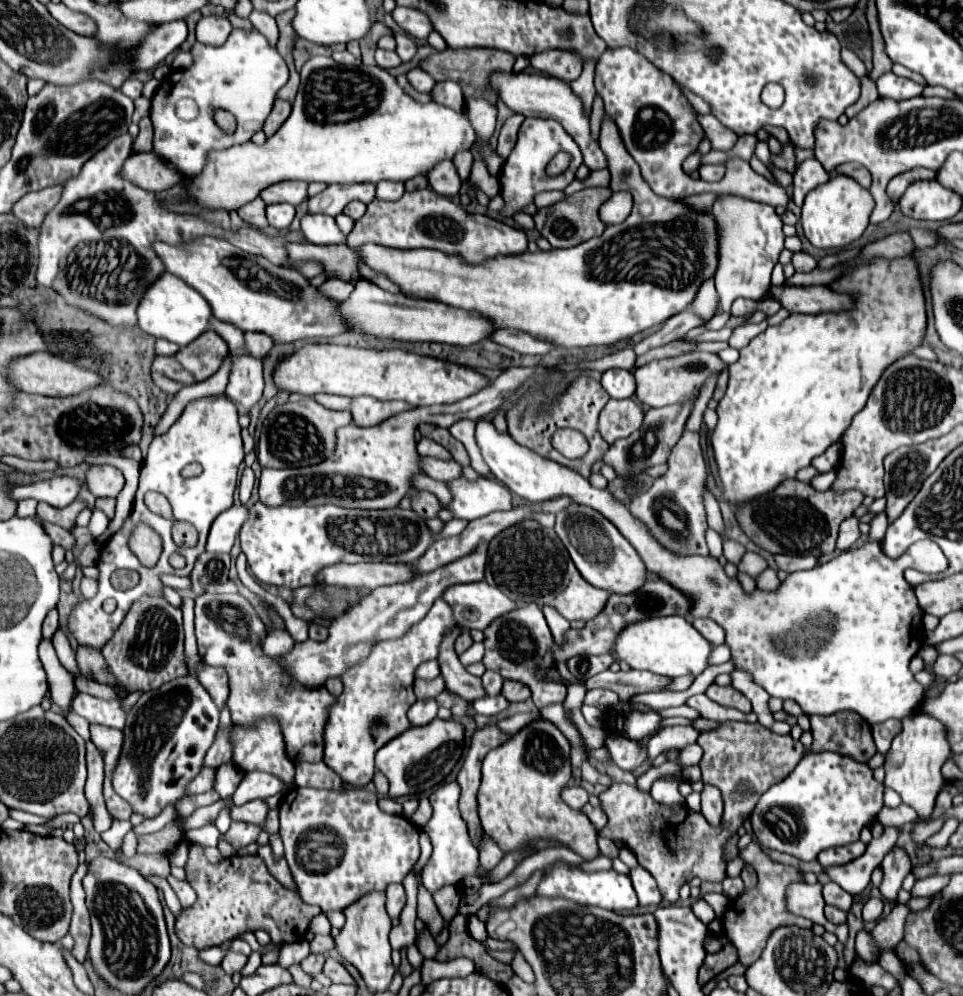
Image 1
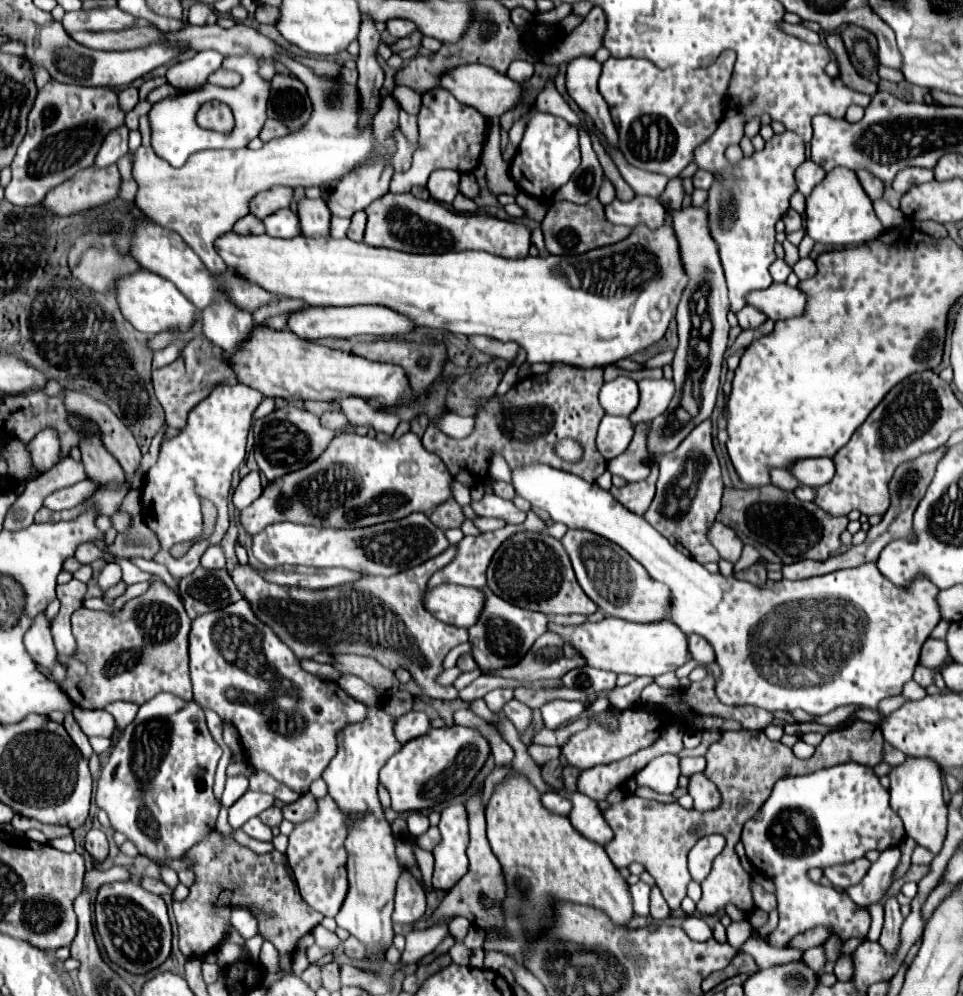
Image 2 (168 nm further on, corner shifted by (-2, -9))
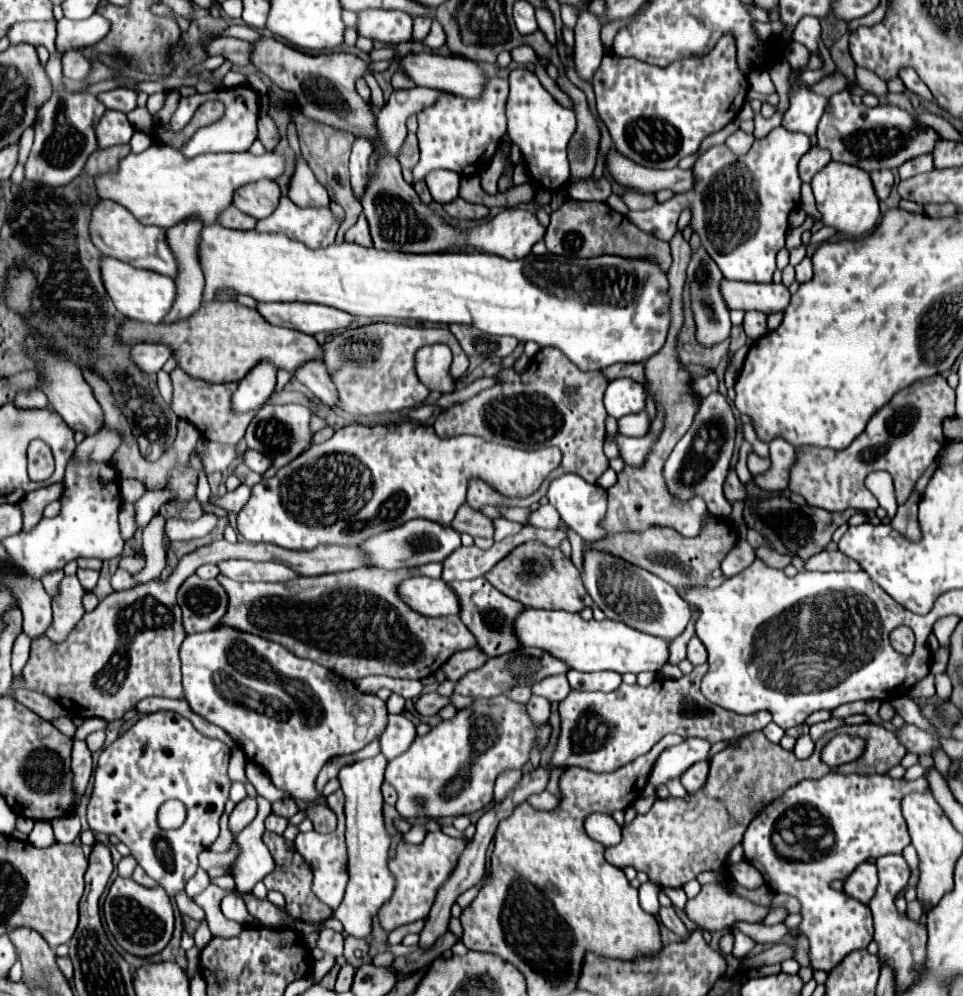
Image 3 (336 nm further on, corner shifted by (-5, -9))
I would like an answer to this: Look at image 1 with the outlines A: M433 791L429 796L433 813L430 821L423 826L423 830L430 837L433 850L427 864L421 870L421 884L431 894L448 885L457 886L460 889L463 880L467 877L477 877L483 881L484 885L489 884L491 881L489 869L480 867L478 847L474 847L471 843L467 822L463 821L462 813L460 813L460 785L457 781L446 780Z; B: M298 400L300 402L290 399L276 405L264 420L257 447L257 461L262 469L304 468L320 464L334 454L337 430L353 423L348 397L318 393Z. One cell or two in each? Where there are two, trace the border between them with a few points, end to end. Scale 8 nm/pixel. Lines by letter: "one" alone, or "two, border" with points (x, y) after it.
A: one
B: two, border (312, 398), (331, 409), (349, 410)

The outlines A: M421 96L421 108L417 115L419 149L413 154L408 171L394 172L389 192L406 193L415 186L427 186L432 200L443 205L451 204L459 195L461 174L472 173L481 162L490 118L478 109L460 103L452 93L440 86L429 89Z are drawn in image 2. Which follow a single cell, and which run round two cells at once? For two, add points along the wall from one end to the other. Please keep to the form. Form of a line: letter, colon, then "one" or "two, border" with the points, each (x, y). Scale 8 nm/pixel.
A: two, border (461, 173), (448, 168), (436, 169), (429, 175), (426, 181), (427, 185)

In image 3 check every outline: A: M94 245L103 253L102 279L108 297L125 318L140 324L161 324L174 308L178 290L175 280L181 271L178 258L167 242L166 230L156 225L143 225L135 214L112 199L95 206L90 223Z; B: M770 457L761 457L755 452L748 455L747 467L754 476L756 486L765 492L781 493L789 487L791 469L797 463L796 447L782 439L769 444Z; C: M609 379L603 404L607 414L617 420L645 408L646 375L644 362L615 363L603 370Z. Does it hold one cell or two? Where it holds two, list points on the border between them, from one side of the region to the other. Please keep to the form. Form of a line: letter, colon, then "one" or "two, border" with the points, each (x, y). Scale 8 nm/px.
A: two, border (104, 257), (110, 256), (141, 269), (154, 270), (166, 274), (174, 280)
B: two, border (770, 457), (768, 469), (763, 474), (754, 477)
C: two, border (610, 382), (614, 378), (629, 377), (644, 385)

